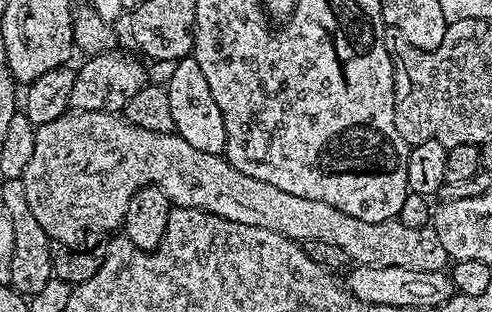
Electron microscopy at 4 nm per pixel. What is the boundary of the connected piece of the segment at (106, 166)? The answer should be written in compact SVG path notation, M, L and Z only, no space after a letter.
M70 110L64 116L37 127L32 160L28 168L24 168L21 180L24 184L24 200L28 200L32 216L36 216L40 228L44 228L51 243L78 246L85 243L82 241L89 234L102 234L105 230L114 229L117 231L128 212L132 196L136 196L140 188L155 186L160 188L160 192L164 192L164 196L168 196L168 200L174 206L212 212L224 220L264 228L268 232L292 238L299 244L312 240L336 244L336 248L344 248L344 252L348 252L351 263L359 266L416 268L416 272L436 272L446 270L448 266L444 244L440 244L440 236L430 226L408 228L408 224L397 220L356 220L356 216L348 216L348 212L340 212L340 208L332 208L332 204L324 204L324 200L292 196L292 192L283 192L272 184L264 184L264 180L244 176L244 172L240 172L232 163L226 161L222 154L200 152L178 134L161 134L146 128L136 128L118 114Z

